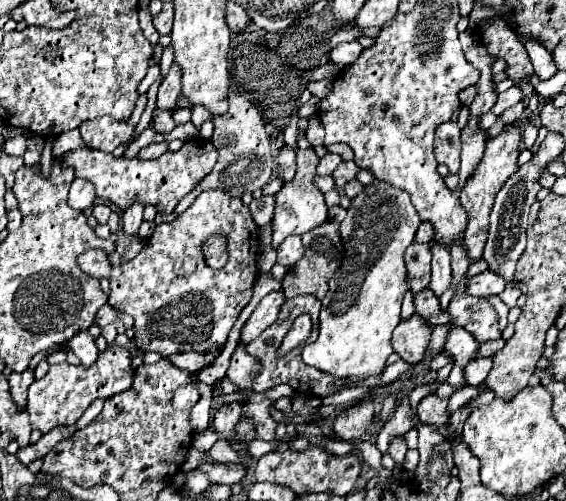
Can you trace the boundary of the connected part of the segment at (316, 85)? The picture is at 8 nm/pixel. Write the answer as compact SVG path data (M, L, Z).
M327 78L327 80L319 80L319 82L311 82L307 88L311 90L313 96L323 98L323 96L327 96L327 94L331 92L331 88L333 88L333 80Z

